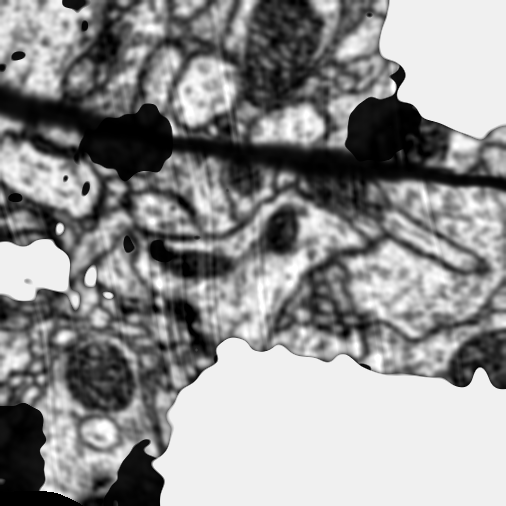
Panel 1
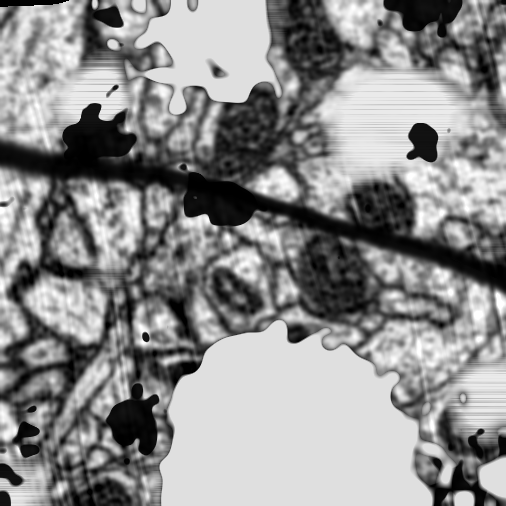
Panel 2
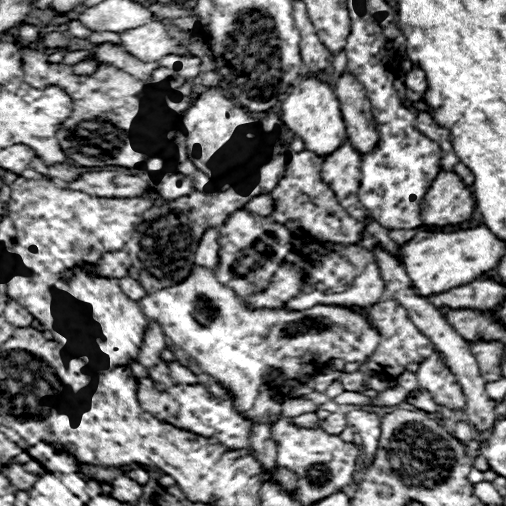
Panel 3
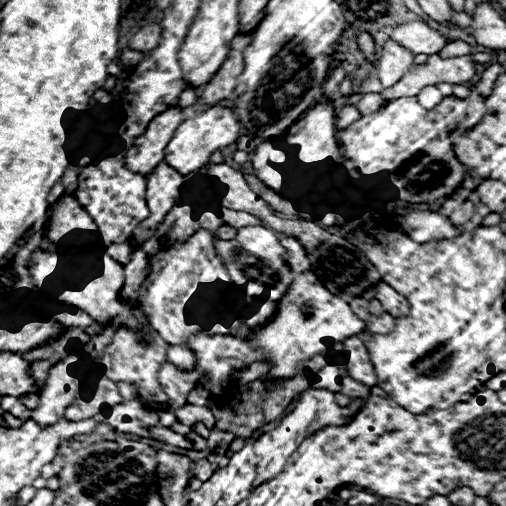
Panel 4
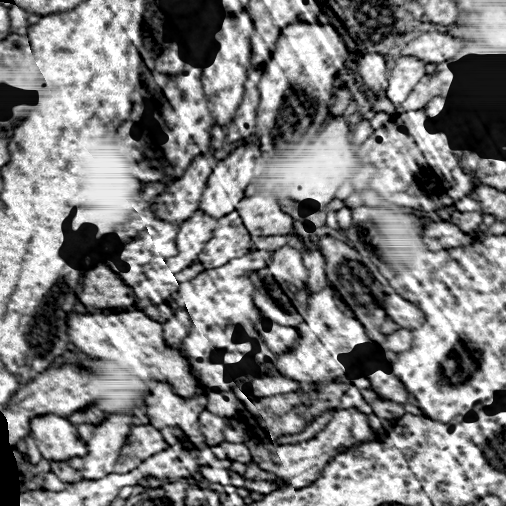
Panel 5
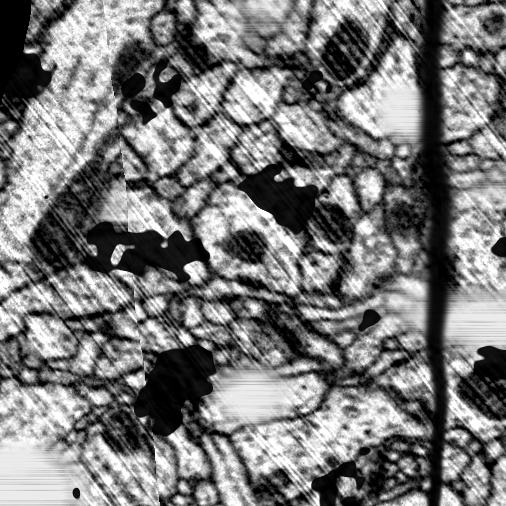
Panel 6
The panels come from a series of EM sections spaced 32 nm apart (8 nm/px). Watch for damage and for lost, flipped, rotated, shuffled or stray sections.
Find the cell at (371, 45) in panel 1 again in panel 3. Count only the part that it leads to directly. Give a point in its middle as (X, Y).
(145, 41)

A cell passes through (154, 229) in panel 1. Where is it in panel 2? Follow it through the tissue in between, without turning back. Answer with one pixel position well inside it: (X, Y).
(154, 325)

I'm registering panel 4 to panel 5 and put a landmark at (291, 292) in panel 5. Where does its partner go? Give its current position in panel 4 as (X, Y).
(273, 269)

